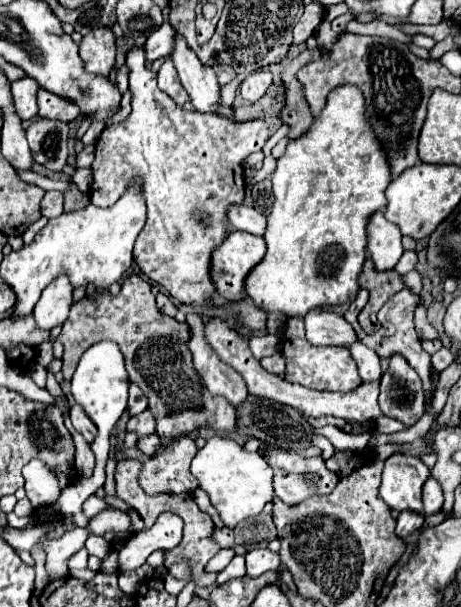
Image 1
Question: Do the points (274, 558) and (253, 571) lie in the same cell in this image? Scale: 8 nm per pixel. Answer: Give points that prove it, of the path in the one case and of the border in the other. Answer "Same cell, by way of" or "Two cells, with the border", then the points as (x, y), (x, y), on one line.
Same cell, by way of (266, 565)

